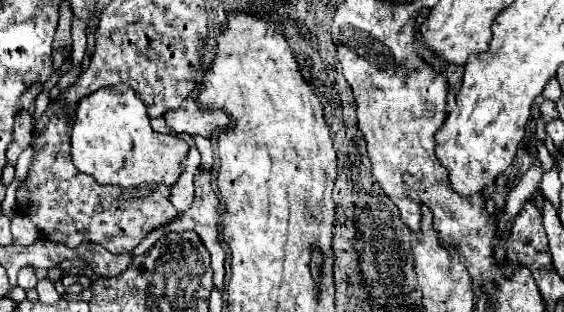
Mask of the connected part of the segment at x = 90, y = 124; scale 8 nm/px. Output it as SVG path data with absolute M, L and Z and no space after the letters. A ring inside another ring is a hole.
M127 84L105 86L85 96L77 106L71 130L73 164L103 186L119 186L131 190L131 196L147 196L151 188L177 182L187 154L189 146L183 140L153 132L145 104Z

